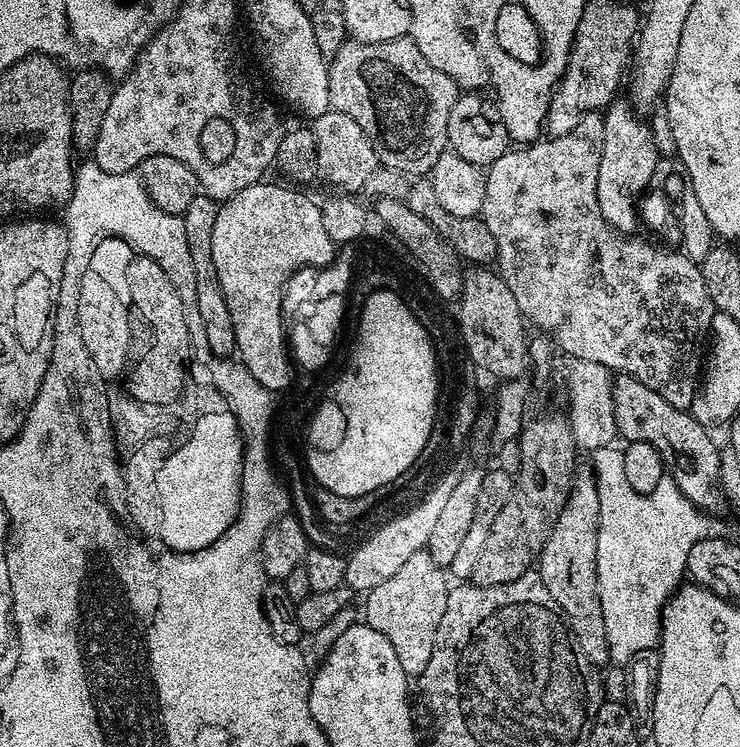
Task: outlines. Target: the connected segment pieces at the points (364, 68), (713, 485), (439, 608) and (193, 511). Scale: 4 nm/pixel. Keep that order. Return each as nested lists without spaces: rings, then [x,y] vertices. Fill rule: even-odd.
[[[408,36],[387,40],[377,44],[346,42],[338,54],[331,57],[329,72],[329,102],[337,112],[354,118],[366,138],[373,144],[379,163],[385,168],[393,168],[405,174],[412,172],[431,173],[434,162],[448,148],[448,123],[450,109],[458,95],[458,85],[442,70],[430,66],[418,50],[418,46]]]
[[[617,375],[612,382],[614,398],[614,422],[617,433],[628,442],[646,442],[658,450],[670,469],[670,479],[676,483],[678,490],[695,508],[709,510],[722,504],[720,483],[721,449],[716,449],[712,441],[713,433],[701,426],[691,411],[670,406],[662,394],[654,394],[638,378]]]
[[[427,550],[414,554],[386,582],[382,582],[382,586],[374,586],[374,590],[367,593],[364,612],[362,608],[366,623],[378,630],[378,634],[390,638],[390,646],[394,646],[394,654],[398,654],[398,662],[409,678],[420,676],[430,663],[438,622],[442,622],[442,613],[446,611],[450,584],[444,581],[440,572],[443,572],[441,565],[430,558]]]
[[[233,412],[229,415],[221,416],[208,416],[206,420],[206,426],[202,426],[198,430],[198,434],[193,436],[190,445],[182,451],[182,462],[174,462],[178,464],[178,474],[182,478],[182,482],[178,484],[180,486],[180,496],[178,496],[178,506],[174,504],[172,506],[172,516],[170,516],[170,508],[168,508],[168,514],[164,512],[164,524],[162,524],[162,530],[166,534],[166,542],[163,547],[172,549],[173,552],[193,552],[194,550],[202,550],[206,546],[216,543],[216,540],[223,532],[230,527],[232,521],[237,519],[240,511],[240,471],[244,468],[244,442],[242,439],[242,433],[240,431],[240,423],[236,421],[236,416]]]

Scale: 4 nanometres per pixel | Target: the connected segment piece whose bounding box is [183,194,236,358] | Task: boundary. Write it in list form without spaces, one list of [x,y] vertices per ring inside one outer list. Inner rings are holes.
[[[197,194],[194,202],[186,206],[184,225],[186,242],[190,246],[190,255],[194,262],[194,275],[198,281],[198,315],[202,317],[202,330],[206,330],[207,351],[216,356],[236,356],[234,321],[230,319],[230,310],[226,307],[226,298],[222,298],[222,282],[218,282],[218,270],[214,270],[214,254],[210,254],[210,238],[214,234],[214,218],[217,201],[209,196]]]

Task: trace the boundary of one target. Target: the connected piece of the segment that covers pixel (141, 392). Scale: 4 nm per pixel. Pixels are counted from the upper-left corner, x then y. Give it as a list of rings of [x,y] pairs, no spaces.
[[[138,254],[132,258],[129,269],[126,270],[126,284],[130,288],[130,295],[135,296],[133,302],[140,306],[138,311],[144,312],[146,322],[151,323],[154,350],[145,362],[131,368],[136,375],[125,376],[132,382],[132,392],[136,394],[136,398],[151,399],[164,396],[167,388],[178,388],[179,360],[182,356],[190,356],[191,340],[182,312],[182,302],[179,301],[178,292],[171,285],[170,278],[162,270],[162,266],[149,256]]]

